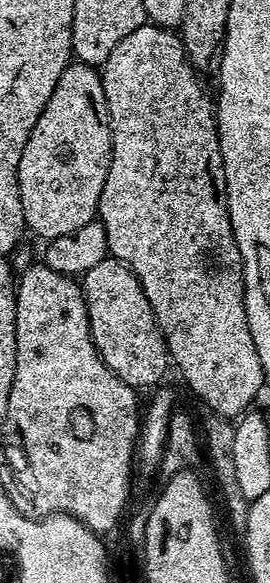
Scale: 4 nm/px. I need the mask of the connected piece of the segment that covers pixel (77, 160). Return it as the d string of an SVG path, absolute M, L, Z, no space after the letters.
M71 63L60 75L60 83L56 83L52 99L48 99L40 119L36 119L36 127L32 127L28 143L24 143L24 155L20 155L18 186L27 230L41 239L53 239L72 235L72 231L84 227L84 223L95 220L100 191L104 191L104 179L108 179L111 151L110 112L104 99L102 74L93 65Z

